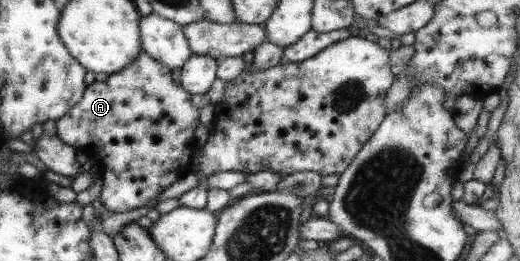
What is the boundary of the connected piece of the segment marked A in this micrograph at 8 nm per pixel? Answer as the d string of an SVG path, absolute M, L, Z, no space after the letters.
M142 49L123 69L109 74L105 81L94 80L85 86L79 101L71 106L67 115L55 120L55 134L62 143L73 147L93 145L103 163L103 180L98 201L107 211L129 211L149 204L166 188L189 174L193 153L197 150L194 130L199 125L199 110L191 104L191 94L173 82L171 71Z

